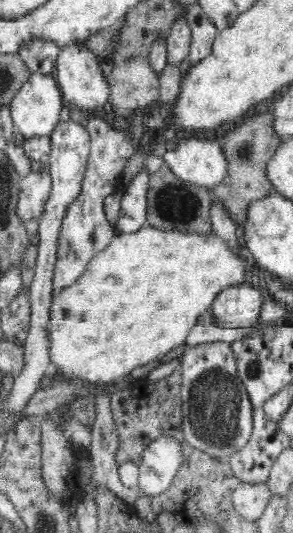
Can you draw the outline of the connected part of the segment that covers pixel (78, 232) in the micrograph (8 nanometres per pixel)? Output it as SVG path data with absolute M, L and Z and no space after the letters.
M90 116L89 124L84 129L89 135L89 155L80 188L62 211L55 247L53 297L59 297L63 289L77 285L93 257L107 249L114 239L115 225L106 216L105 198L119 189L122 171L136 152L136 146L132 143L132 138L128 137L128 133L112 128L101 118Z

